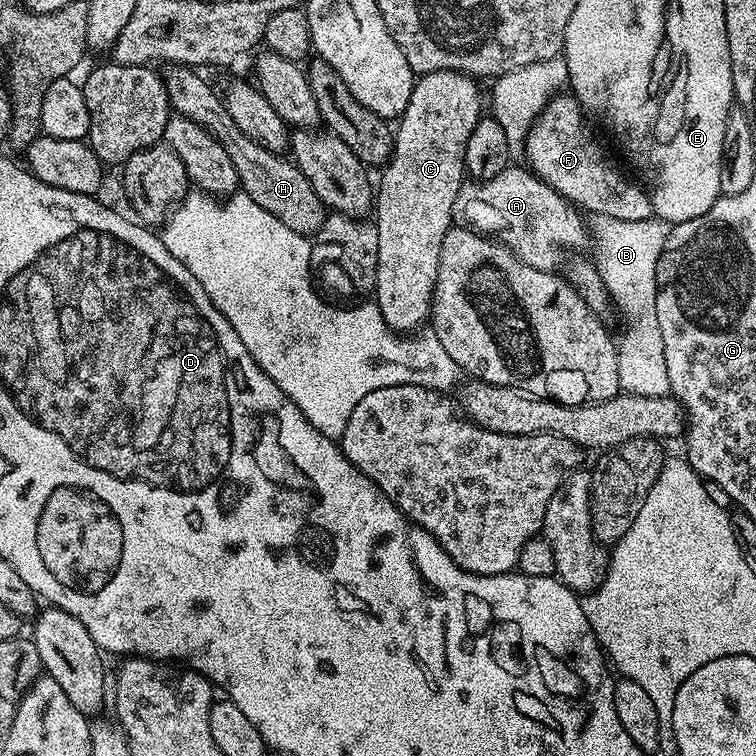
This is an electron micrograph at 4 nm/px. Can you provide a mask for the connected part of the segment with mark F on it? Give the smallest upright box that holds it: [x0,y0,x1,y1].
[522,94,653,220]

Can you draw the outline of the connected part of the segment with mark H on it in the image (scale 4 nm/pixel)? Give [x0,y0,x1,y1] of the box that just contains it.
[162,63,326,237]

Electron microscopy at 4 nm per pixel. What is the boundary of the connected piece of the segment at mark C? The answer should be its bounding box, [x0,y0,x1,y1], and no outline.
[374,70,482,334]

